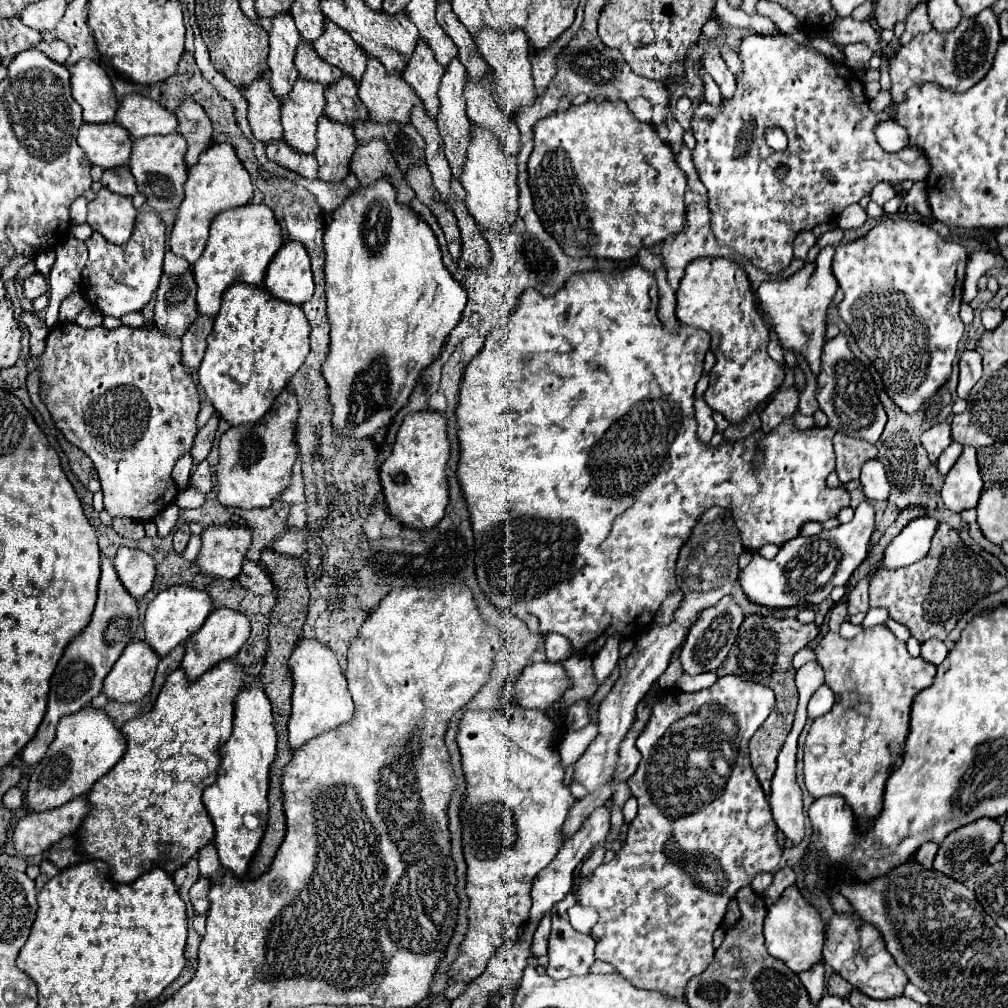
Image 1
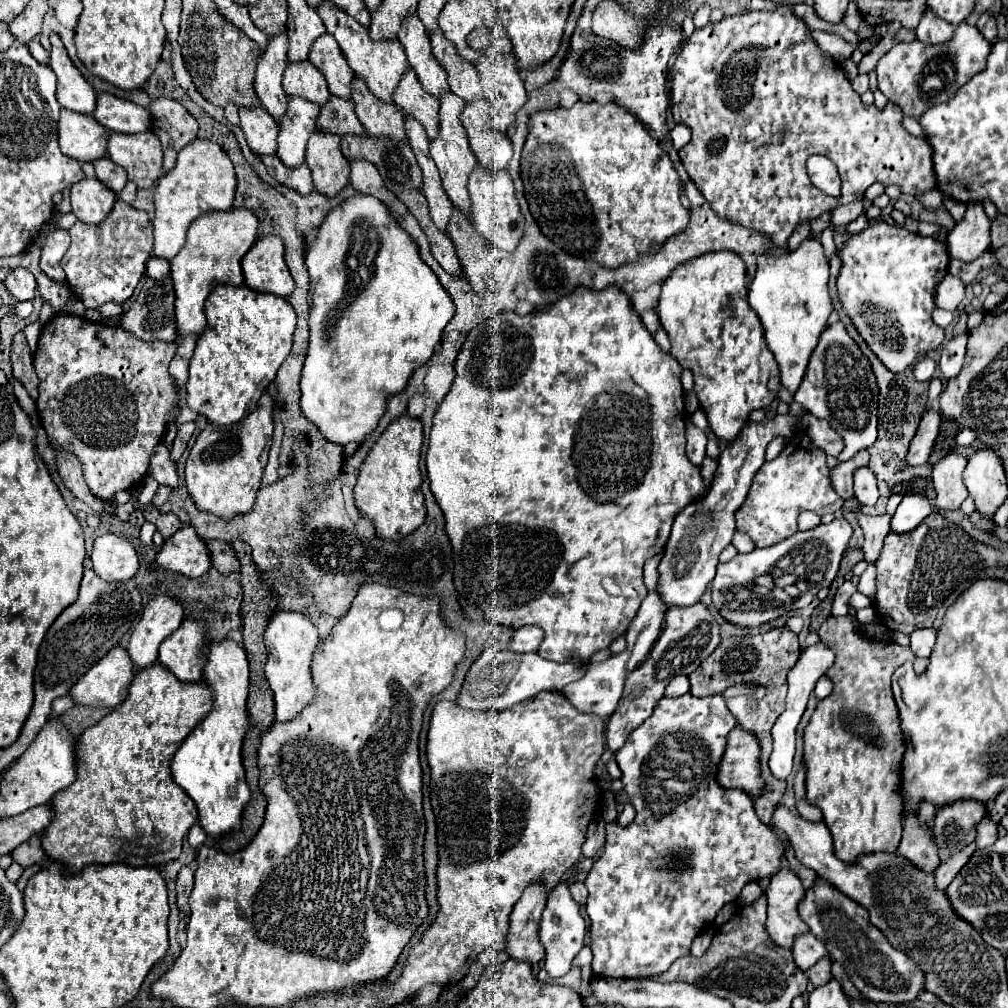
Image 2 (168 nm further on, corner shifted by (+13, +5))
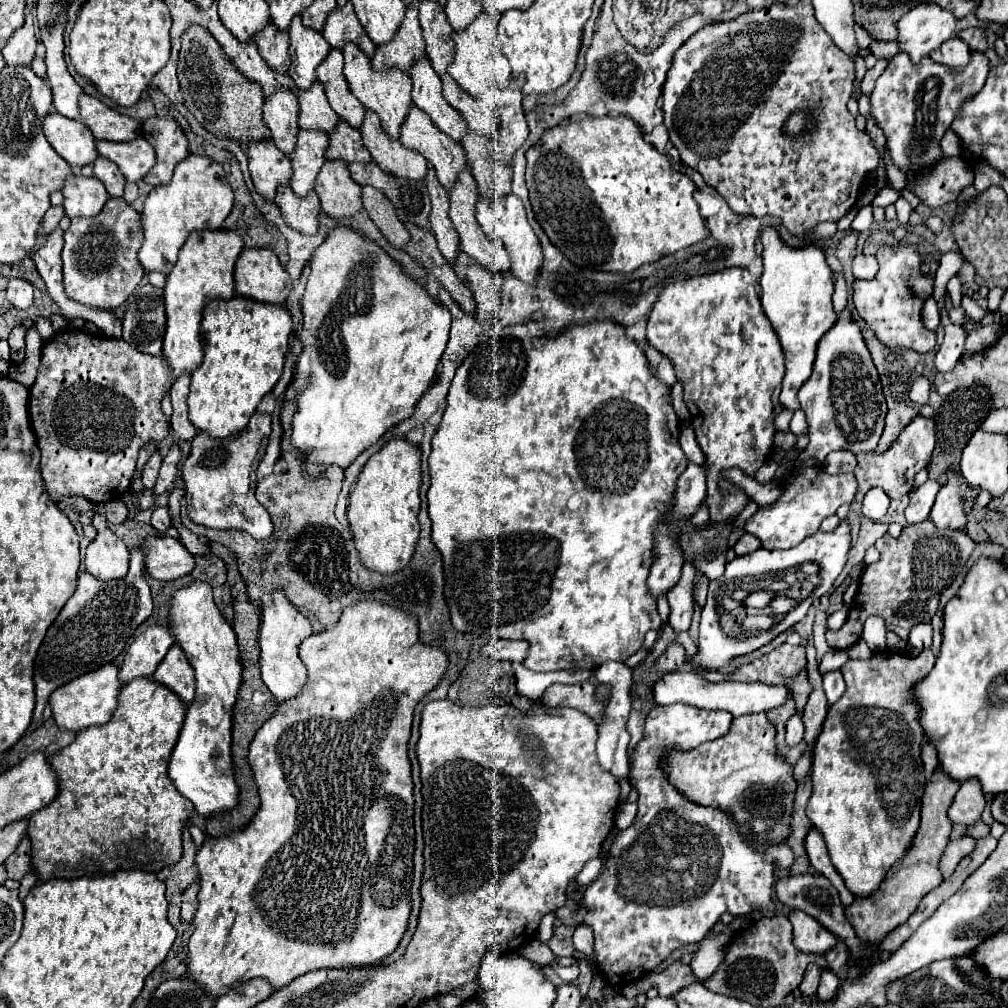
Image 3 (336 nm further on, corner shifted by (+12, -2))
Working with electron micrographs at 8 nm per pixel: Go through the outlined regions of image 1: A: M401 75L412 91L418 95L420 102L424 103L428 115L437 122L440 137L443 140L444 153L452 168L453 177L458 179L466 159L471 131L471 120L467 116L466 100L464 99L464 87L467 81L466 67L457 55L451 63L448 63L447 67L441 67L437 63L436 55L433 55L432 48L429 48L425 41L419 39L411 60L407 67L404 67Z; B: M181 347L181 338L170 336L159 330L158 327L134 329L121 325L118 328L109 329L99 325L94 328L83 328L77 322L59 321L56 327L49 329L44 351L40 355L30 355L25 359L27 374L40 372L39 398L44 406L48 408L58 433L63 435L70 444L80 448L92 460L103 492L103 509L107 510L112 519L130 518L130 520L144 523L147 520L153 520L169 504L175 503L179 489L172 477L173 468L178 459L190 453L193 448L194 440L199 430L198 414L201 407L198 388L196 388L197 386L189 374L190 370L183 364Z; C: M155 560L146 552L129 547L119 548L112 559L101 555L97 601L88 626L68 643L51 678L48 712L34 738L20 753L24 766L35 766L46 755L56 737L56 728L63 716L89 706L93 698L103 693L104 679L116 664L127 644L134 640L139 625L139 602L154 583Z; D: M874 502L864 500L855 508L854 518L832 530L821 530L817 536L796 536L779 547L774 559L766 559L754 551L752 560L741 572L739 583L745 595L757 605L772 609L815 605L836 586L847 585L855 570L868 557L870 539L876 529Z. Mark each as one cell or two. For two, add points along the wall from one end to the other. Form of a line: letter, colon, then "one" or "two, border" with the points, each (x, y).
A: two, border (445, 67), (436, 93), (439, 105), (435, 118)
B: one
C: two, border (113, 559), (113, 568), (117, 578), (138, 602)
D: one

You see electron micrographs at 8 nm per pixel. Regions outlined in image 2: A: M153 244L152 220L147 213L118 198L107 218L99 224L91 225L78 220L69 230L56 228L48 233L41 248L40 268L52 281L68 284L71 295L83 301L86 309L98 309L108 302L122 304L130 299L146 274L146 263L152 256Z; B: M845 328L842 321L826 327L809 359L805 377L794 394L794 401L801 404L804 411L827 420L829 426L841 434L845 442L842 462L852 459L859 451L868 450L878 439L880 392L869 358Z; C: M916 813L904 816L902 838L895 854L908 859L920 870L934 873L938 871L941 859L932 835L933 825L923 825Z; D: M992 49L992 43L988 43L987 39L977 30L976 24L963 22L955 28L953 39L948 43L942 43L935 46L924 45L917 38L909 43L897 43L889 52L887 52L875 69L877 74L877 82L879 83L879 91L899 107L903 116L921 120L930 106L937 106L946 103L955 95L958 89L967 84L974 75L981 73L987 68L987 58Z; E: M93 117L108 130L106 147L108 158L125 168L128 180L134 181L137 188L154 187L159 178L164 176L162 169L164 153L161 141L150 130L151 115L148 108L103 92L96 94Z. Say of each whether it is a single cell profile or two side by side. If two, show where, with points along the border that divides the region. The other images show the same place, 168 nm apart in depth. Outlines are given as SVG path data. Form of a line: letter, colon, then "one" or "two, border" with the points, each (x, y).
A: two, border (69, 230), (69, 243), (60, 260), (65, 282)
B: one
C: one
D: one
E: two, border (149, 130), (135, 133), (108, 131)

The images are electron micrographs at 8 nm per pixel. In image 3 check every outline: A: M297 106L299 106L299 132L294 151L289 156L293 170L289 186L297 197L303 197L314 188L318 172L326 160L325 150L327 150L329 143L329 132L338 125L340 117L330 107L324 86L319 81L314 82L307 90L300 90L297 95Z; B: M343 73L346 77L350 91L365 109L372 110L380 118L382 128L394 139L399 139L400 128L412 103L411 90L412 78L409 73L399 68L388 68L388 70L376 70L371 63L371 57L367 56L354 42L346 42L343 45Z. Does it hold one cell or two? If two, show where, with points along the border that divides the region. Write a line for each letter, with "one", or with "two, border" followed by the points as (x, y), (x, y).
A: two, border (299, 129), (322, 129), (328, 133)
B: one

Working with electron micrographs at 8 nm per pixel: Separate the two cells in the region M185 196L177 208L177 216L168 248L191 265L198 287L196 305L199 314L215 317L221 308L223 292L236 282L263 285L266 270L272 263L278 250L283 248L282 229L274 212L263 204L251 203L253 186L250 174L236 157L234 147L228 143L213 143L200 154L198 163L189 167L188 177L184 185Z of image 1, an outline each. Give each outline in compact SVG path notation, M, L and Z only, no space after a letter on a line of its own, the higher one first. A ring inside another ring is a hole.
M213 143L200 154L198 163L189 167L184 189L184 200L176 211L168 248L174 254L185 258L190 265L194 265L206 249L210 225L215 216L219 212L251 203L253 186L250 174L236 157L234 147L228 143Z
M249 203L219 212L210 225L204 253L191 265L198 287L198 313L215 317L221 308L223 292L236 282L241 281L252 286L263 285L266 270L280 248L283 248L282 229L268 206Z

